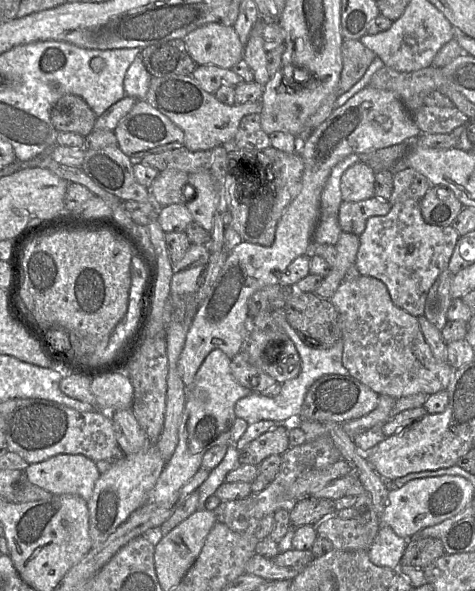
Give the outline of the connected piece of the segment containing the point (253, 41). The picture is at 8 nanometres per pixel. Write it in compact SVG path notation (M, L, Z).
M260 17L253 26L248 42L245 45L243 59L253 72L254 82L264 85L269 81L266 51L263 47L263 28L267 20Z

